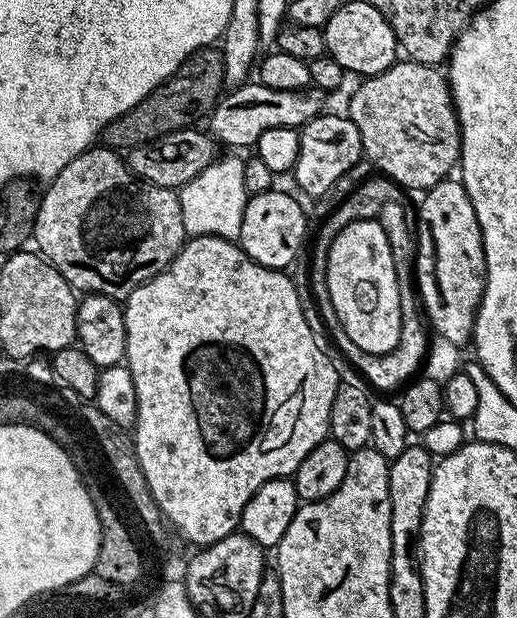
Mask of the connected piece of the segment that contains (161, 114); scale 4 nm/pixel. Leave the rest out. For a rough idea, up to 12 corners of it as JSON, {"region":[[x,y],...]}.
{"region":[[220,48],[196,49],[104,129],[128,151],[190,128],[225,88]]}

